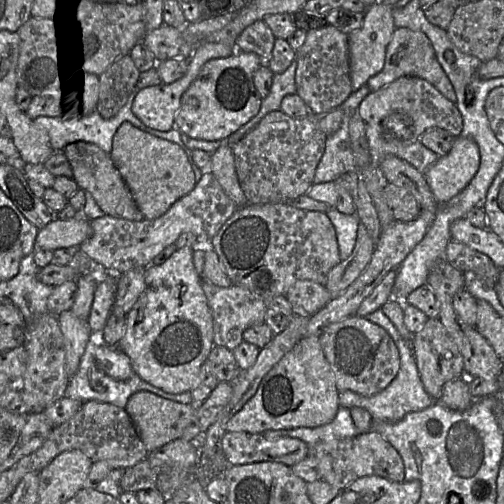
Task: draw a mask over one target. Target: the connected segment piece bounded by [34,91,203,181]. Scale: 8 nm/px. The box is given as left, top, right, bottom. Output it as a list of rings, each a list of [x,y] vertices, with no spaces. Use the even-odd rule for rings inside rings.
[[[132,91],[128,97],[126,104],[112,118],[102,117],[96,108],[92,109],[91,111],[79,111],[78,109],[74,108],[72,104],[68,103],[59,110],[56,110],[54,115],[39,116],[34,121],[37,125],[45,129],[49,136],[50,146],[54,151],[62,151],[66,145],[73,142],[88,141],[97,144],[101,149],[103,149],[105,152],[109,154],[112,151],[113,137],[117,129],[123,122],[127,121],[142,131],[148,132],[149,134],[152,134],[156,137],[178,144],[181,148],[183,148],[198,181],[203,176],[203,174],[200,168],[193,160],[192,151],[184,144],[177,125],[174,123],[174,126],[171,130],[159,131],[149,128],[134,115],[132,111],[132,105],[133,100],[138,92],[139,91]]]

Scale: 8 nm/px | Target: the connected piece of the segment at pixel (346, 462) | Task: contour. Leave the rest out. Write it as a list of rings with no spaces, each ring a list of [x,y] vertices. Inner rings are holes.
[[[372,429],[353,437],[308,445],[308,454],[316,459],[320,480],[338,490],[363,476],[377,475],[394,482],[402,482],[405,478],[404,464],[397,450]]]

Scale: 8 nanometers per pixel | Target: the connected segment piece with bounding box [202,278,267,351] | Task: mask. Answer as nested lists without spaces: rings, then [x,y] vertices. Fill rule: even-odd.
[[[204,278],[202,287],[213,316],[215,346],[224,346],[233,351],[244,341],[246,329],[265,322],[267,303],[248,289],[238,285],[218,287]]]

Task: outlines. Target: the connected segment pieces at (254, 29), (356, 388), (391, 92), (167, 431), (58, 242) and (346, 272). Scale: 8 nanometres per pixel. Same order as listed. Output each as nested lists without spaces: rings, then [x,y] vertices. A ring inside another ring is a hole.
[[[256,21],[238,36],[237,50],[253,52],[267,64],[272,57],[276,37],[271,29],[262,21]]]
[[[354,315],[329,325],[320,336],[320,343],[340,392],[373,396],[383,391],[400,369],[399,350],[391,336],[365,317]]]
[[[401,77],[377,91],[370,92],[360,103],[357,113],[366,128],[369,124],[378,124],[380,134],[388,141],[417,141],[426,130],[432,128],[444,129],[458,137],[463,129],[463,119],[457,106],[446,99],[432,84],[418,77]]]
[[[139,391],[131,395],[125,409],[149,453],[180,438],[185,429],[194,421],[196,411],[193,404],[174,402],[148,391]]]
[[[77,216],[67,221],[56,218],[38,231],[35,250],[54,251],[61,248],[77,250],[91,235],[90,220],[83,216]]]
[[[359,224],[357,241],[351,255],[341,260],[330,270],[325,287],[334,299],[346,291],[346,289],[361,275],[368,266],[375,249],[375,241],[366,227]]]

